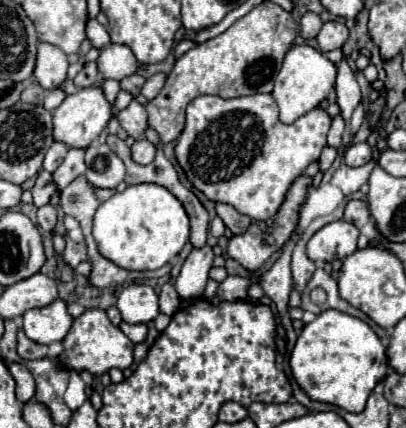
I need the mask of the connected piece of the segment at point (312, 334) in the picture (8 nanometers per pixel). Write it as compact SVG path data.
M324 310L312 322L304 324L302 334L298 336L294 350L290 354L290 368L292 368L292 376L298 382L298 386L312 400L334 404L334 406L340 406L348 412L362 412L370 392L386 376L388 358L386 358L386 348L382 346L380 338L364 320L352 318L350 314L344 314L338 310Z

